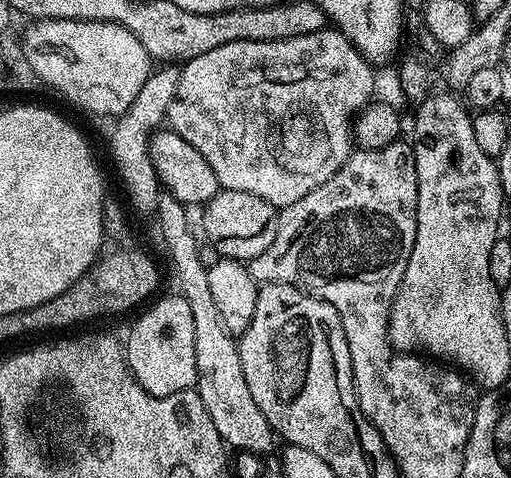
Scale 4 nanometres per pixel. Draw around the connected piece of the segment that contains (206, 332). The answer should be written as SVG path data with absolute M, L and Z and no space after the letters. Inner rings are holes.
M163 192L159 195L159 226L163 229L163 238L171 252L171 262L175 265L175 274L179 277L178 293L193 311L193 356L197 356L197 380L194 389L199 391L201 400L209 412L209 420L217 428L228 447L240 446L251 454L267 454L277 443L271 425L261 416L261 408L253 401L249 384L245 384L245 372L241 369L241 356L236 335L225 328L221 312L217 312L217 303L213 300L209 280L208 266L199 255L199 246L191 235L191 226L187 223L188 207L178 202L173 195Z

